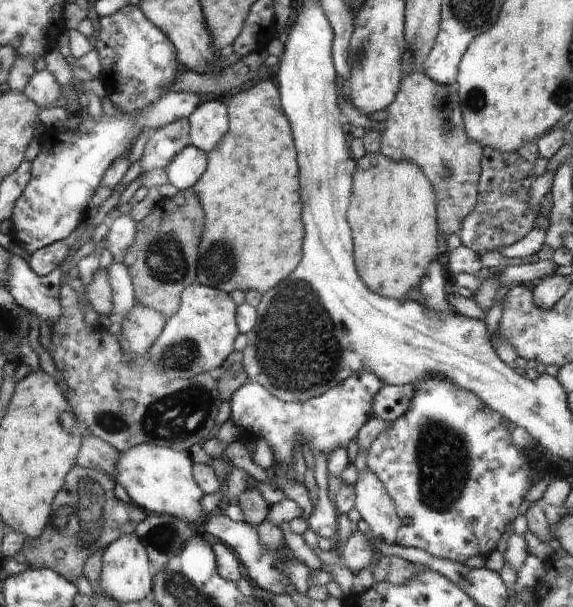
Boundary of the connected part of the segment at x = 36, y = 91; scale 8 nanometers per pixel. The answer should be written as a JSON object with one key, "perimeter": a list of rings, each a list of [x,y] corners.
{"perimeter":[[[48,69],[35,72],[22,91],[30,100],[33,100],[40,109],[54,107],[54,103],[63,95],[60,84]]]}

